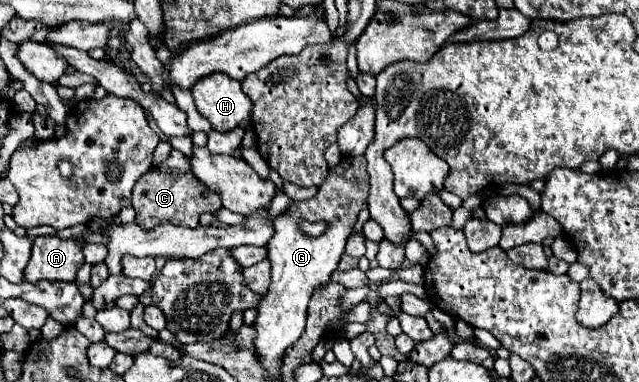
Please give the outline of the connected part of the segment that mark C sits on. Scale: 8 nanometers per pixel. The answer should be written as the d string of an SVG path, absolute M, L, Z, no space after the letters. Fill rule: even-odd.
M177 150L169 154L157 168L149 170L135 182L133 188L133 208L137 212L135 222L141 228L155 228L155 224L171 222L179 226L195 228L199 226L199 216L205 212L217 212L221 208L221 196L211 192L193 172L189 158Z

